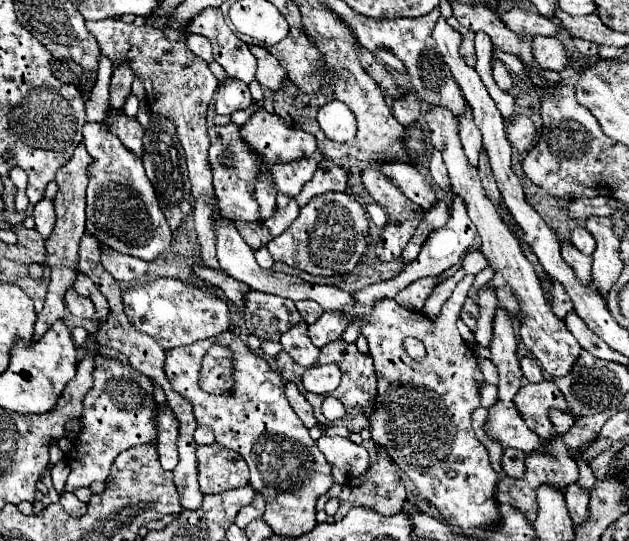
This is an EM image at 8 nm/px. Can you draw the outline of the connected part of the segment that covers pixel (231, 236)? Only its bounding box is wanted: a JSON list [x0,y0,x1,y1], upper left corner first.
[211,200,353,310]

